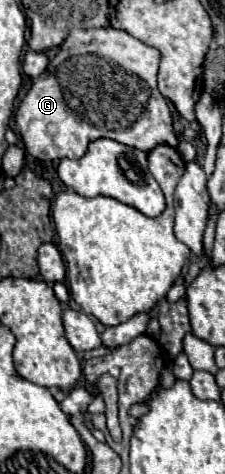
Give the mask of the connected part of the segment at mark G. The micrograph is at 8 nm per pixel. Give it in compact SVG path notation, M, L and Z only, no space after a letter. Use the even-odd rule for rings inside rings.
M110 26L72 30L52 62L16 110L16 126L28 154L38 160L82 158L88 144L98 138L110 138L144 152L160 144L178 148L170 108L156 86L160 64L156 48ZM58 62L64 70L64 86L56 74Z

